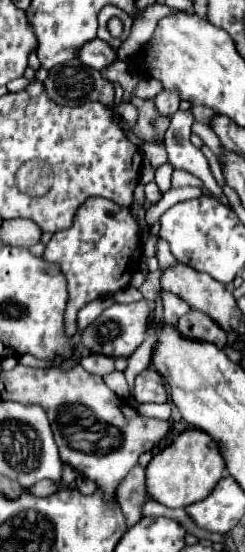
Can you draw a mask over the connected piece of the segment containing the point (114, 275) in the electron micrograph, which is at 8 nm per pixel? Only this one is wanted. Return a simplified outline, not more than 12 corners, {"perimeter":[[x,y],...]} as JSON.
{"perimeter":[[90,197],[44,259],[68,281],[66,333],[142,257],[130,207]]}

